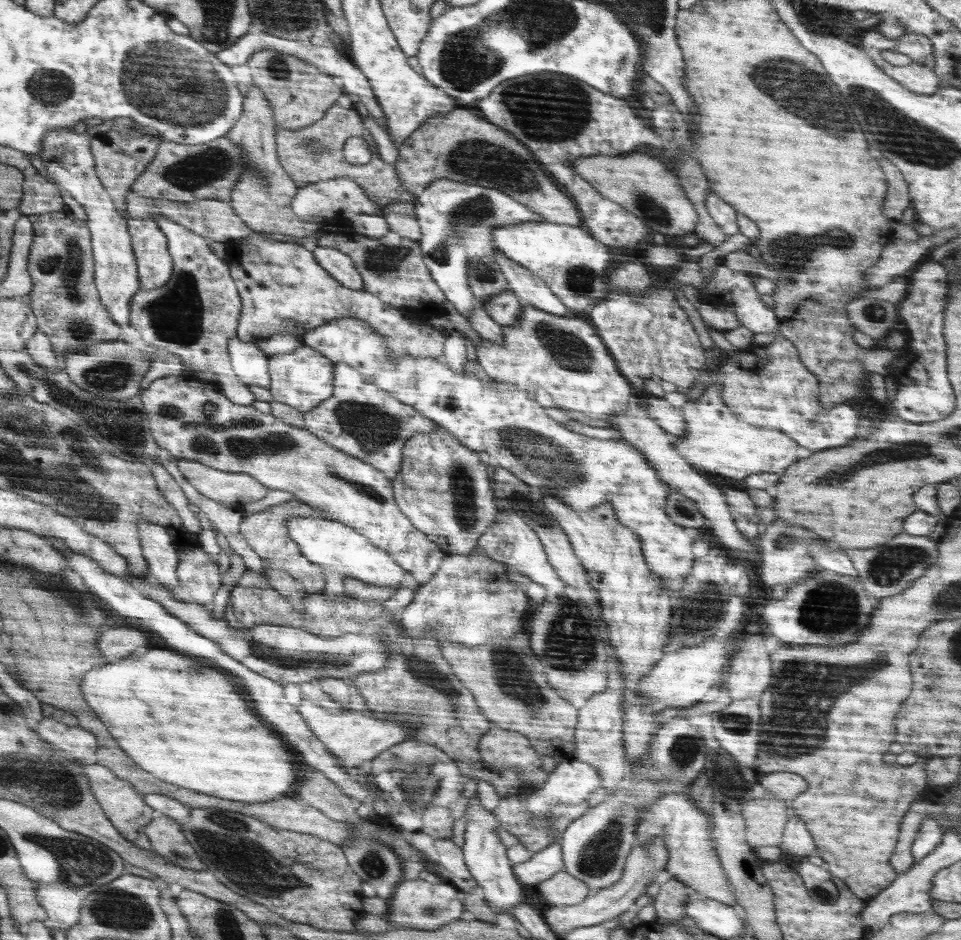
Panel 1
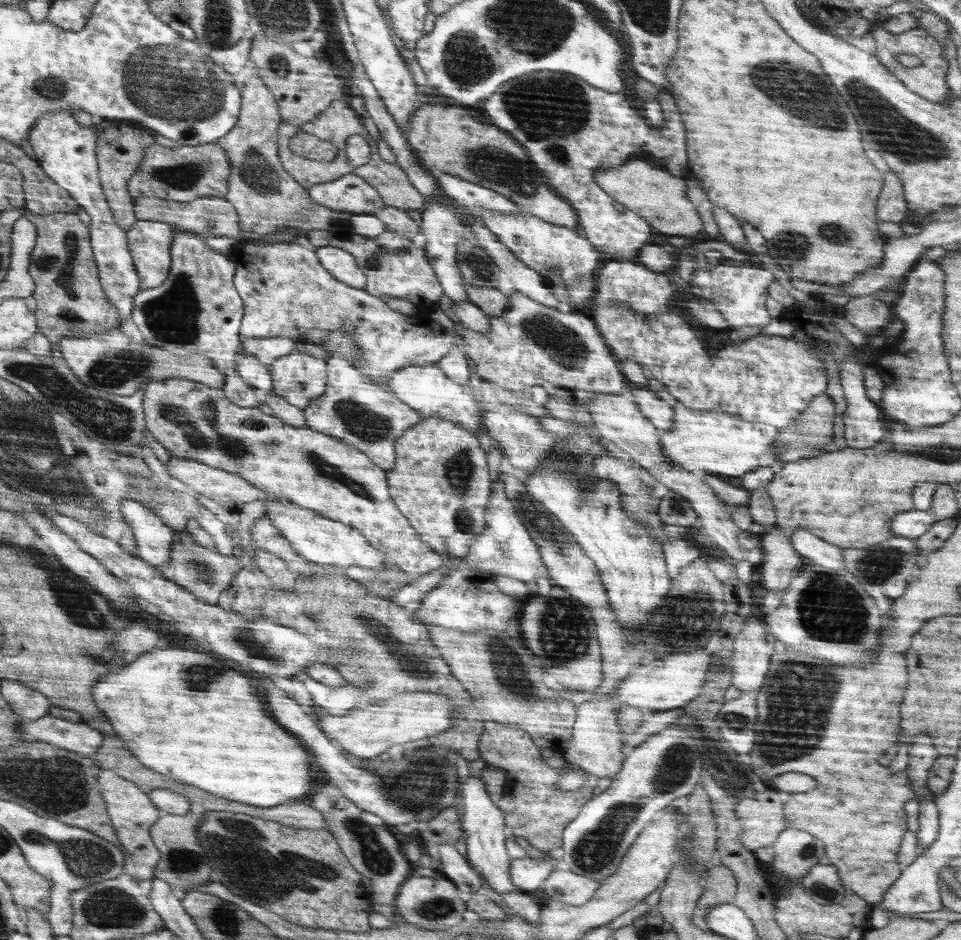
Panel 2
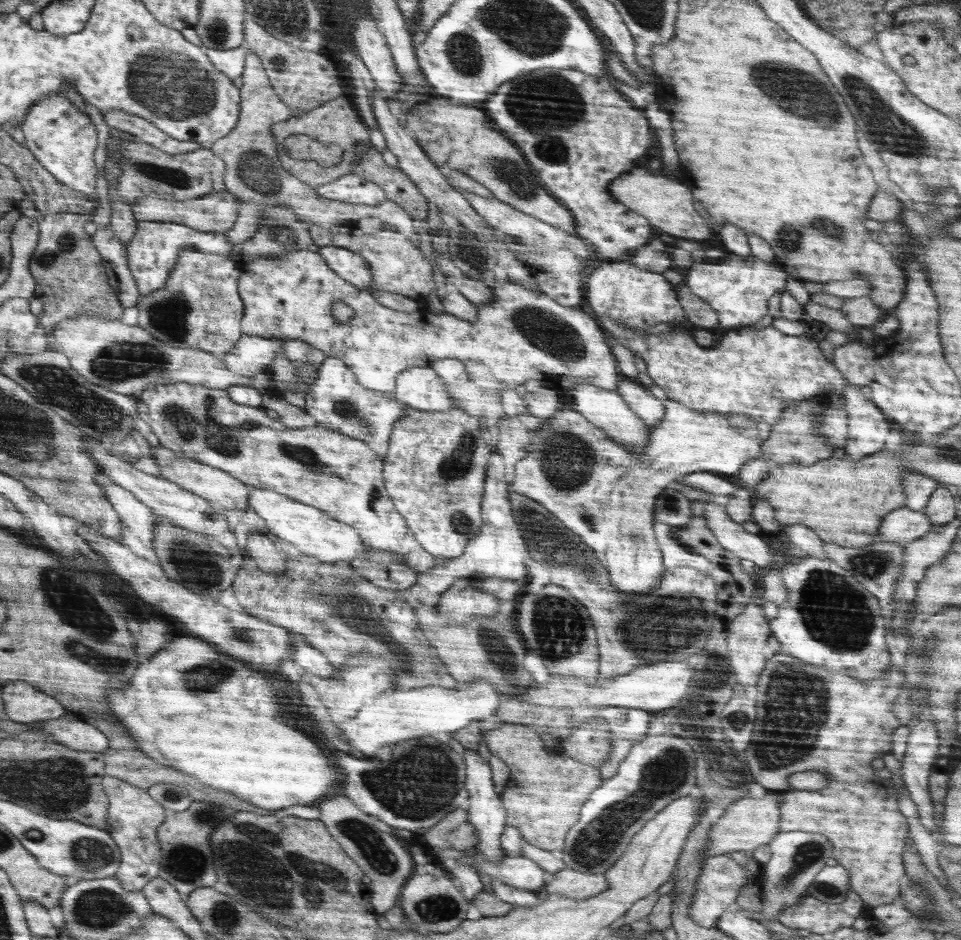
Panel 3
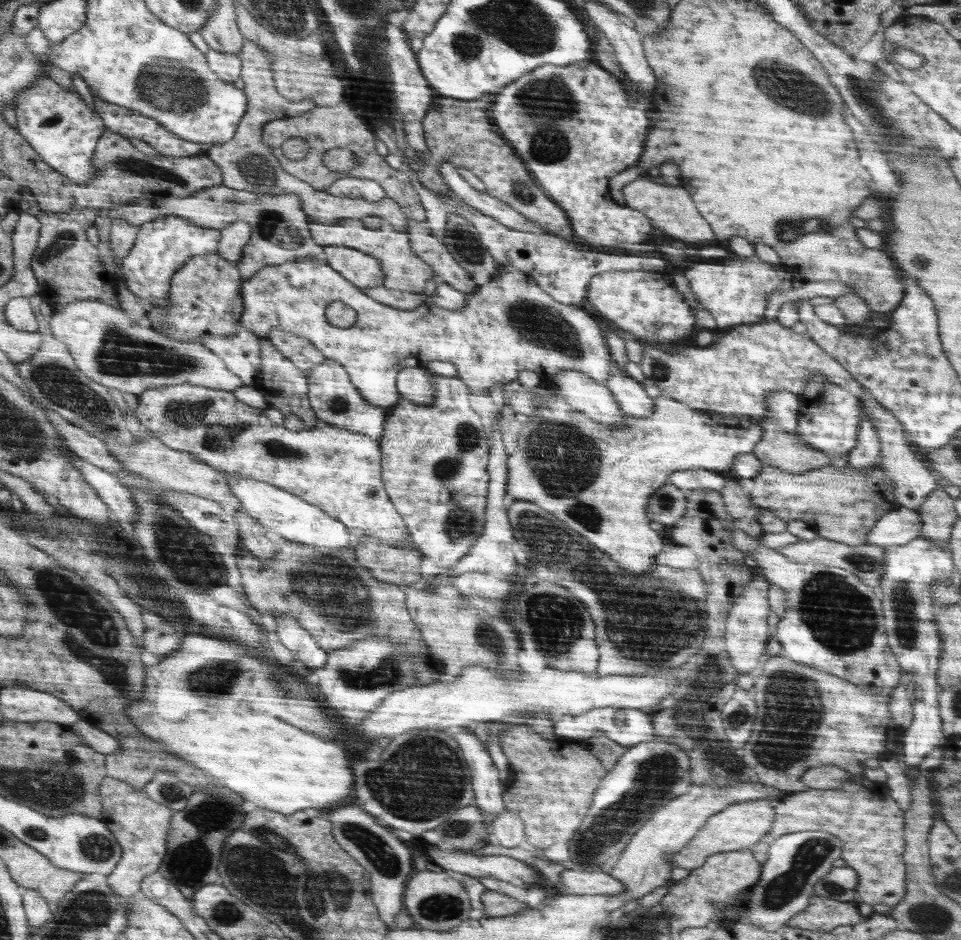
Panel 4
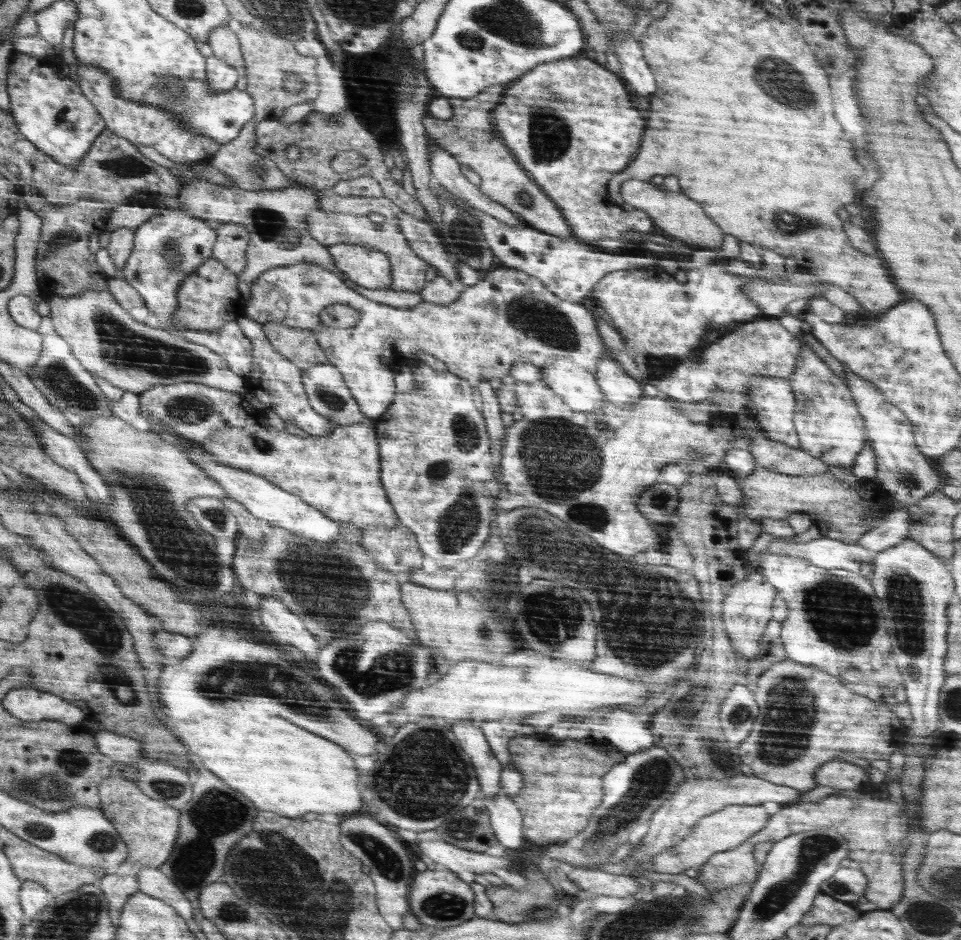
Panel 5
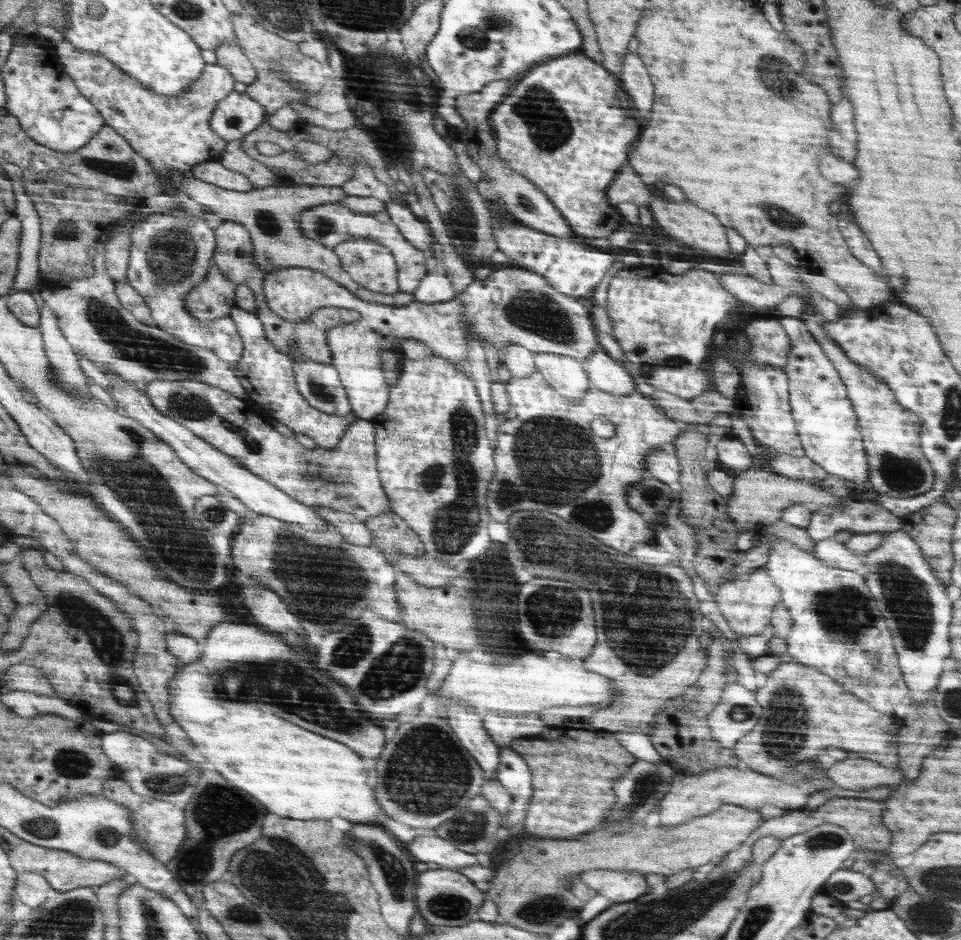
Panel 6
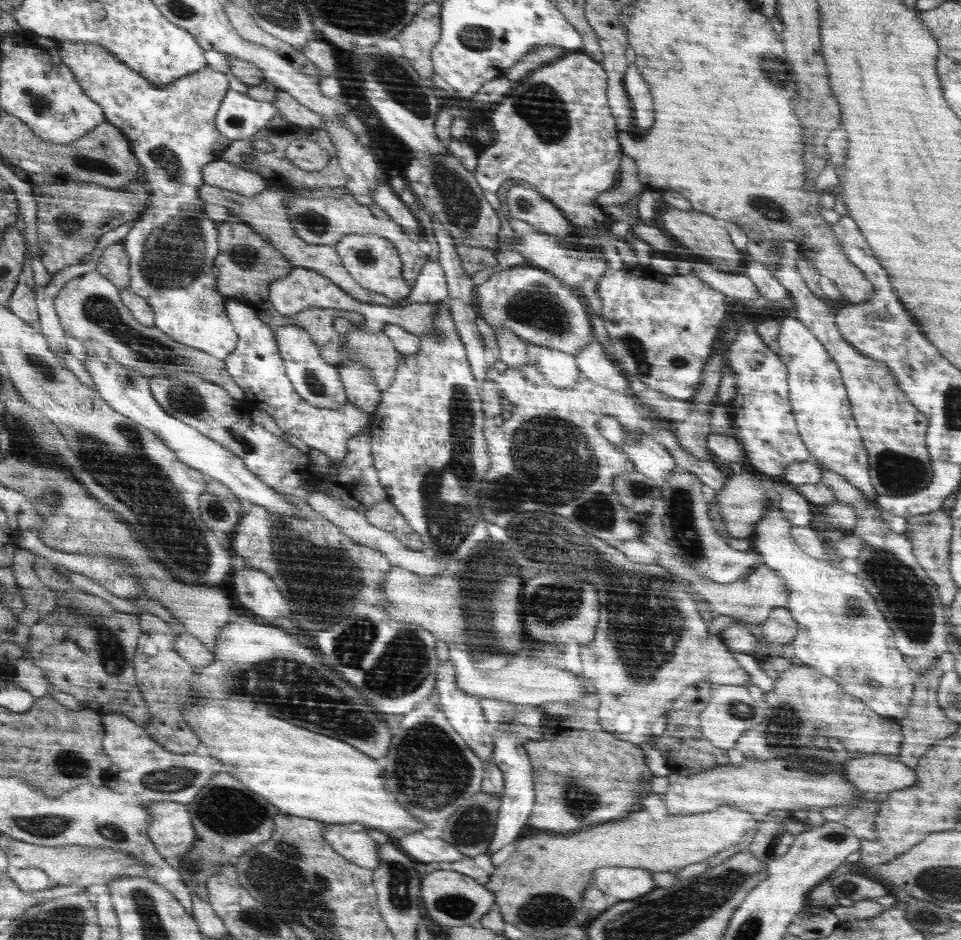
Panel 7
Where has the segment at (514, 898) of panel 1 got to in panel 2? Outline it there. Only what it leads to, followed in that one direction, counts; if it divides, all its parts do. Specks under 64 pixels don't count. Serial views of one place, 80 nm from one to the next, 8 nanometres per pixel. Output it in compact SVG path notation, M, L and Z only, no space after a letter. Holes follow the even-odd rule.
M469 775L468 779L463 783L463 804L464 816L461 820L461 827L465 834L466 842L466 860L471 866L471 869L476 872L486 884L503 896L507 892L514 892L514 883L511 878L509 870L511 870L511 855L507 853L506 838L508 837L506 814L500 810L497 804L494 804L488 791L485 789L485 782L482 778L472 777Z

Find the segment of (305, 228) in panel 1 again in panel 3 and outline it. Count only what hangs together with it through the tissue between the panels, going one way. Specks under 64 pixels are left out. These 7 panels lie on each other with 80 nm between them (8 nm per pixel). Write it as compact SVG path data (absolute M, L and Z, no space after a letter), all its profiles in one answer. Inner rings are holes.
M251 50L247 51L246 68L243 70L242 110L239 122L228 137L216 141L210 147L225 164L225 190L240 199L240 212L235 226L224 236L228 244L239 250L244 242L251 241L262 221L262 211L268 207L288 207L294 215L309 226L336 227L346 222L358 222L362 218L378 218L385 227L395 229L408 238L417 235L417 223L399 206L388 200L377 206L366 204L350 205L320 197L316 190L290 175L281 165L277 142L270 130L272 124L292 118L291 108L286 106L274 92L266 76L262 61Z

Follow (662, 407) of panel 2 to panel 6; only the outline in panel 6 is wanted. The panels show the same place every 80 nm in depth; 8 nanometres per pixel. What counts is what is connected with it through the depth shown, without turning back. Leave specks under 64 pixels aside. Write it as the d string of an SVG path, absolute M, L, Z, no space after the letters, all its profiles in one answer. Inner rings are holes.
M595 350L583 364L589 380L600 390L614 396L626 396L636 391L633 375L620 361L613 360L605 351Z

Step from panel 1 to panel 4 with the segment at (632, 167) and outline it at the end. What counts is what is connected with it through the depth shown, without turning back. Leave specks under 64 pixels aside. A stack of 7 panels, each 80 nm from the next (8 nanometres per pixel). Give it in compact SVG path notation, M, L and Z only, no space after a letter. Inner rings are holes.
M654 174L636 178L633 182L626 184L622 188L625 206L648 216L648 219L651 219L652 223L656 223L656 226L662 228L666 234L676 236L674 240L684 240L684 242L693 244L714 242L715 232L712 232L711 224L699 214L690 194L680 186L666 186L666 184L660 184L658 180L660 180L659 176Z

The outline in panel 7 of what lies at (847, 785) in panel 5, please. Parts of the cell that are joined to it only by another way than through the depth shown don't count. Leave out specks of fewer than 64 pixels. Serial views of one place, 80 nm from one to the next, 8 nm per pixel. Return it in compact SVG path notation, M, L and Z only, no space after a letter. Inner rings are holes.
M868 754L862 758L848 758L843 764L843 776L858 791L880 796L904 790L912 786L917 779L915 770L908 768L898 758Z

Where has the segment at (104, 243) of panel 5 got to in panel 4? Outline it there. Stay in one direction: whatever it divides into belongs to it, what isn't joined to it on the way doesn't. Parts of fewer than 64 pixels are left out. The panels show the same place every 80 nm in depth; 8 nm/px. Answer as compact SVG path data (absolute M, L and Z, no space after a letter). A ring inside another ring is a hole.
M221 185L200 190L185 198L158 197L121 205L110 209L109 214L112 221L122 219L138 228L156 219L168 217L184 219L187 222L198 223L198 226L216 230L224 229L230 223L246 220L248 226L251 226L252 233L250 241L244 246L242 260L235 264L239 270L240 282L256 274L263 266L281 265L300 258L323 258L324 256L324 248L311 238L307 215L302 211L302 201L294 194L276 197L256 195Z

